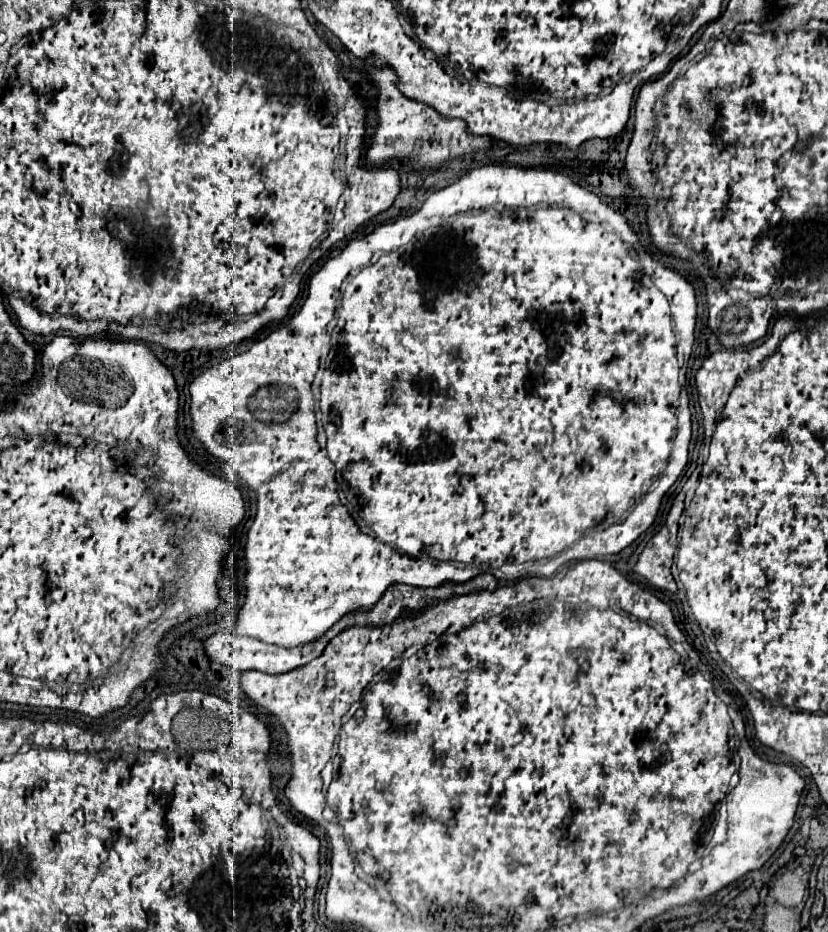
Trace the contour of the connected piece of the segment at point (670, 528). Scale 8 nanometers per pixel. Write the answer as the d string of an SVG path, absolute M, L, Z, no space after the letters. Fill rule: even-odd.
M681 490L675 496L665 524L647 542L635 564L635 574L643 576L651 586L659 590L669 590L673 594L679 594L677 582L671 574L671 564L677 550L677 528L679 528L677 520L685 509L685 497L685 490Z

